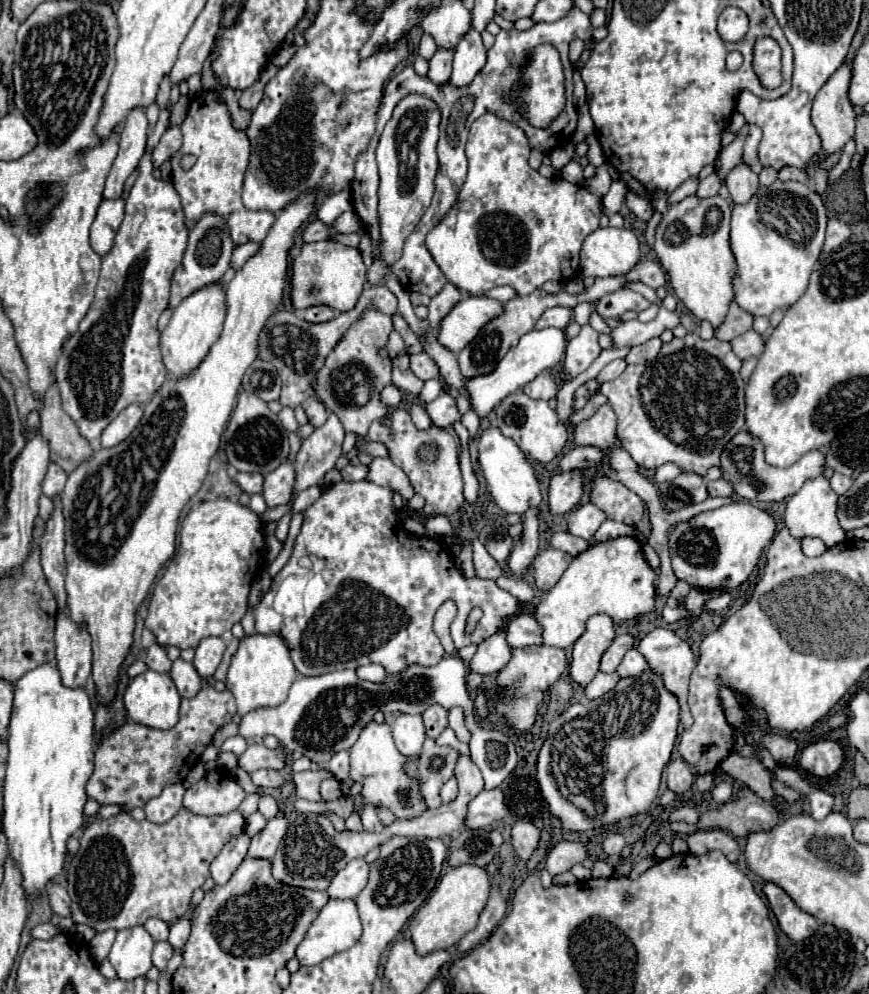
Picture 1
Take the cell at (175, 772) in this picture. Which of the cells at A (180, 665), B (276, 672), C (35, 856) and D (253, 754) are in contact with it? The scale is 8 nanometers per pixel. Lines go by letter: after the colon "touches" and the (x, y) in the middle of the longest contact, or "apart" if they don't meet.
A: touches (195, 695)
B: touches (234, 699)
C: touches (91, 773)
D: apart

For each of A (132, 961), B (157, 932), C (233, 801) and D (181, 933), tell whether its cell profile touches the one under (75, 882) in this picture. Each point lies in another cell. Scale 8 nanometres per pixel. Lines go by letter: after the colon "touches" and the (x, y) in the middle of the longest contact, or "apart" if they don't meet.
A: touches (130, 926)
B: touches (156, 917)
C: touches (206, 815)
D: touches (178, 918)

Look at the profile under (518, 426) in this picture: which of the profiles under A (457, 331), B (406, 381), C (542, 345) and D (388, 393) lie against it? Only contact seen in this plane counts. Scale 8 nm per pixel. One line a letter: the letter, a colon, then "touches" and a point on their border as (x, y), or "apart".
A: apart
B: apart
C: touches (504, 398)
D: apart

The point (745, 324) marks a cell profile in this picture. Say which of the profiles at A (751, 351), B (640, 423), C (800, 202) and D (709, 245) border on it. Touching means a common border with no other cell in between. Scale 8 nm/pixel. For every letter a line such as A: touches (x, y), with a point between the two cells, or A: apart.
A: touches (740, 334)
B: touches (722, 339)
C: touches (744, 309)
D: touches (726, 315)

